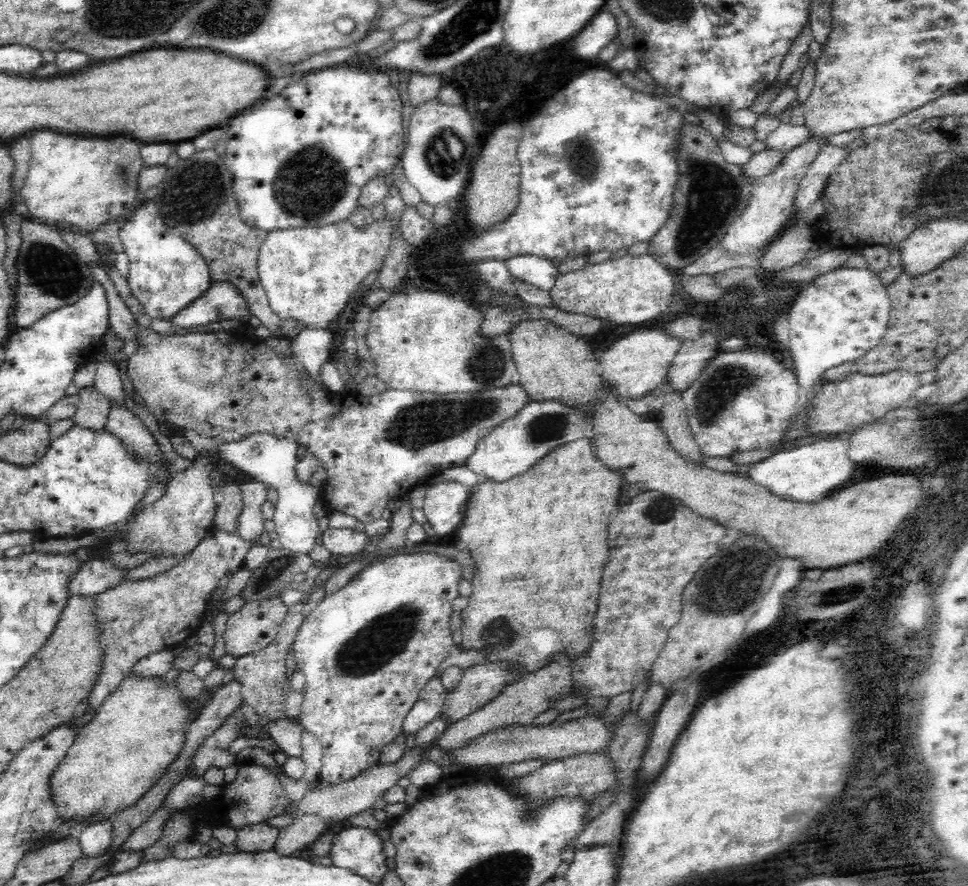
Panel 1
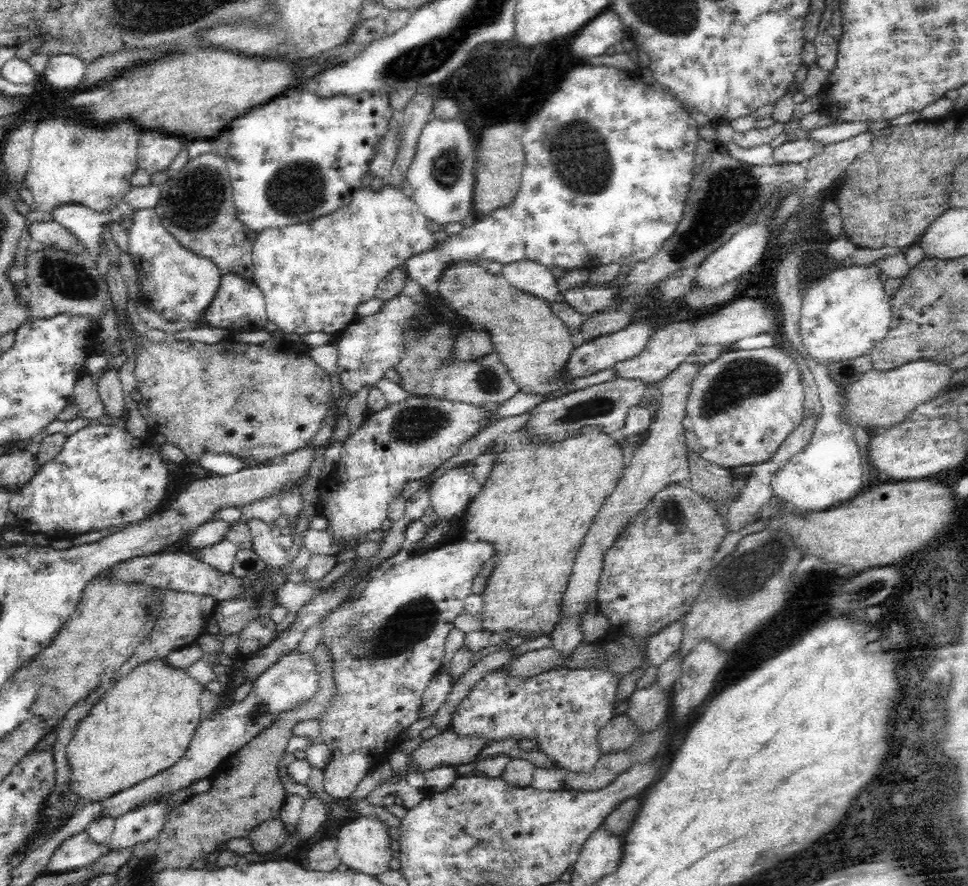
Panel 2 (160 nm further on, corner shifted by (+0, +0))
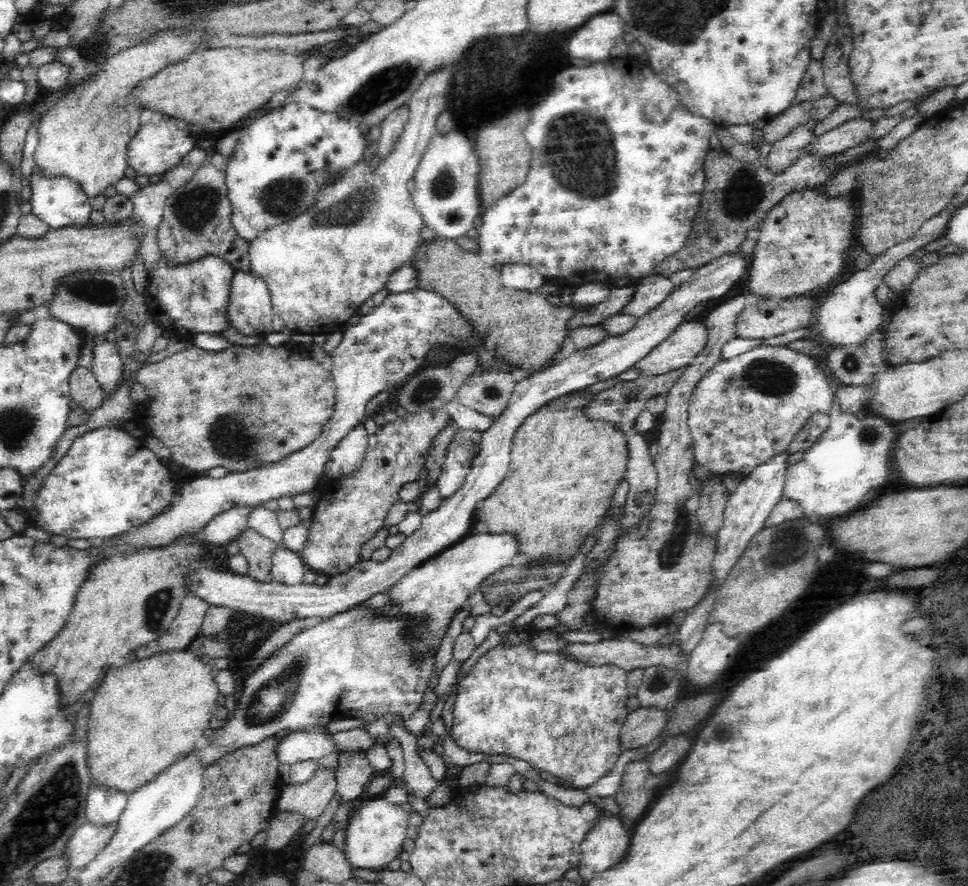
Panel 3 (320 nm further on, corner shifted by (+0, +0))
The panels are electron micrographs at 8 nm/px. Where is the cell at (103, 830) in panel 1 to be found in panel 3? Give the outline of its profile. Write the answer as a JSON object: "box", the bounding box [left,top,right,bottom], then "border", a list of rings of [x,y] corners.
{"box":[85,786,129,827],"border":[[[91,786],[85,806],[86,820],[96,827],[106,827],[117,822],[124,810],[129,794]]]}

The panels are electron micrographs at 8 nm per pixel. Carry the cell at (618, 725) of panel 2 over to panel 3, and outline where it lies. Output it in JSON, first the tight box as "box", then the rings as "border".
{"box":[620,708,669,750],"border":[[[638,708],[628,713],[620,728],[620,744],[622,750],[637,749],[648,745],[668,724],[669,709]]]}

